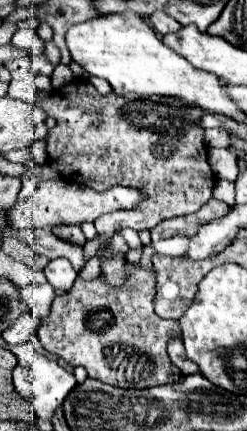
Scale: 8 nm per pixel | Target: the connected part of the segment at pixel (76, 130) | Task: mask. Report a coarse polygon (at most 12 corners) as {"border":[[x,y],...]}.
{"border":[[75,80],[43,102],[51,166],[145,198],[95,222],[123,282],[117,228],[151,230],[213,192],[207,114],[101,96]]}

